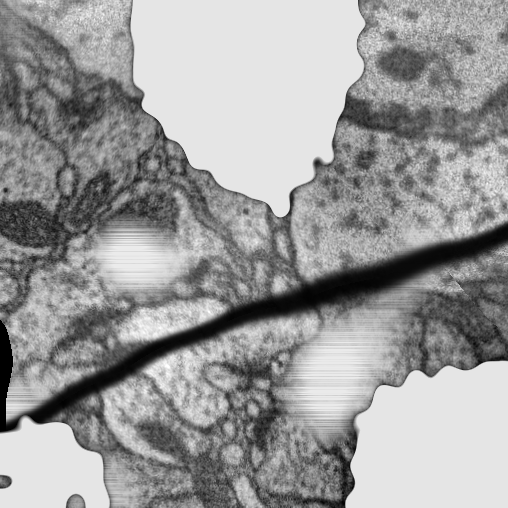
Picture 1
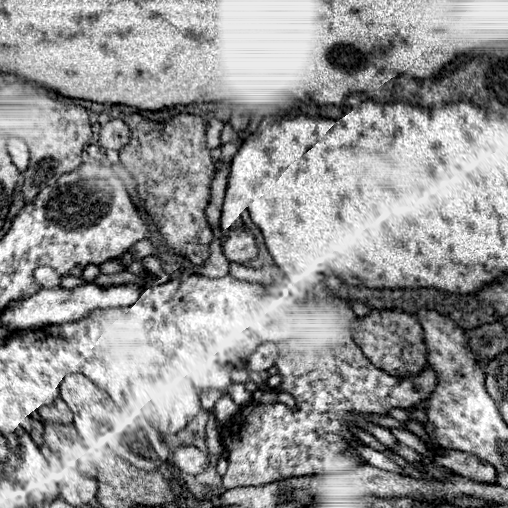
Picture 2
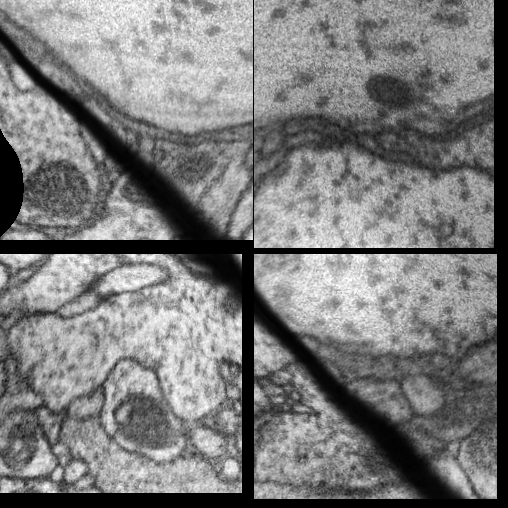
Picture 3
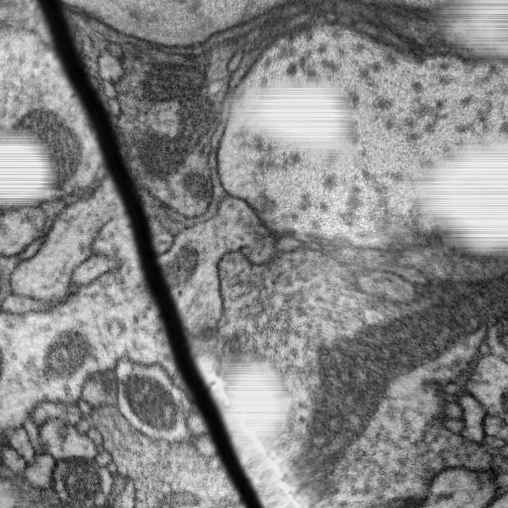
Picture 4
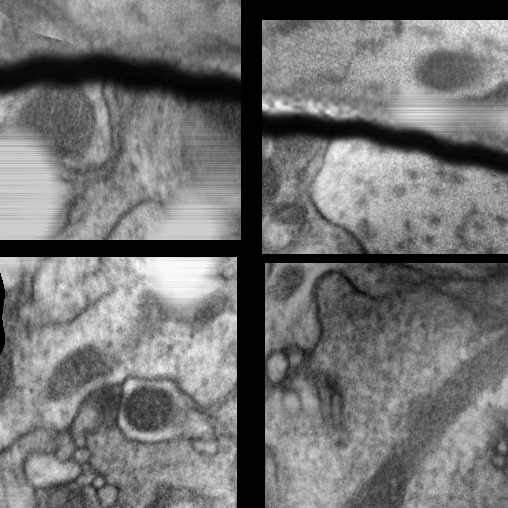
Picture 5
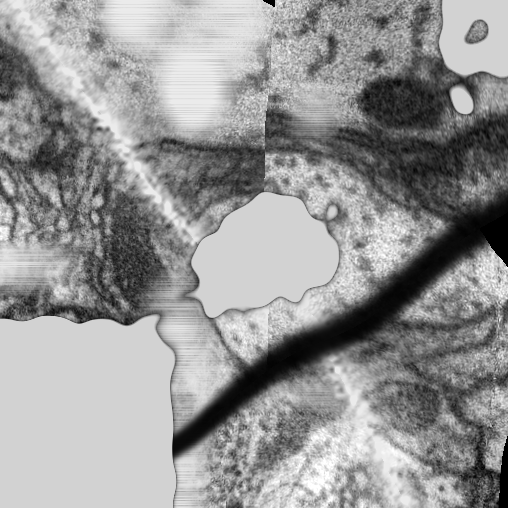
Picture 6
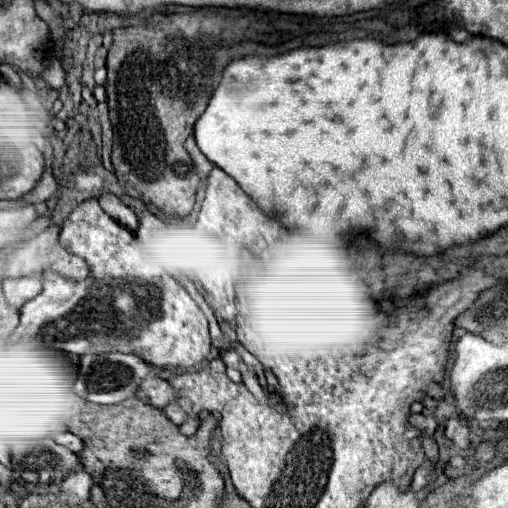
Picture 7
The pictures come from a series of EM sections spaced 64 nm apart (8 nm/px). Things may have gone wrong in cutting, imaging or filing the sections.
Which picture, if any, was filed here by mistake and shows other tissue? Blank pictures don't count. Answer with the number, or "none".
none

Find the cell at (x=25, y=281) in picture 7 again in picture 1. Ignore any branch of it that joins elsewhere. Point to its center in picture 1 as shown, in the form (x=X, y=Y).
(x=180, y=318)

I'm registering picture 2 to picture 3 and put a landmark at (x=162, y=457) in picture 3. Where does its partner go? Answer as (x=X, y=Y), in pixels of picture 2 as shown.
(x=146, y=469)

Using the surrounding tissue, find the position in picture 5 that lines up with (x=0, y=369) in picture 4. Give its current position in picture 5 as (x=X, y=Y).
(x=6, y=385)

